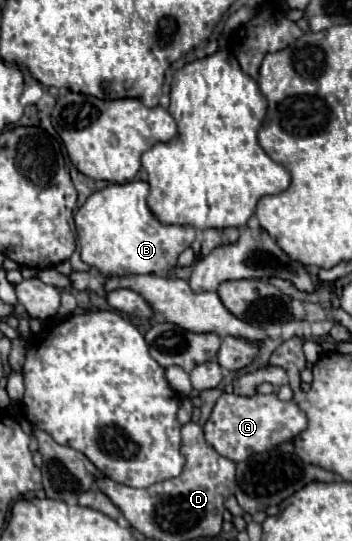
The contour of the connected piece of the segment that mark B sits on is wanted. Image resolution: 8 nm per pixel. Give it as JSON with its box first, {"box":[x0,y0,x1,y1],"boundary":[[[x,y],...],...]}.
{"box":[74,181,196,277],"boundary":[[[144,181],[108,185],[106,189],[88,197],[88,201],[74,215],[84,263],[102,273],[112,273],[118,277],[146,273],[164,275],[176,265],[178,255],[196,239],[196,229],[188,225],[158,223],[146,205],[146,197],[148,183]]]}

